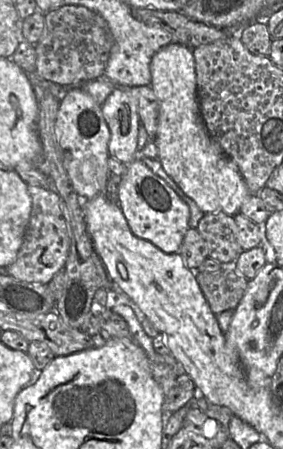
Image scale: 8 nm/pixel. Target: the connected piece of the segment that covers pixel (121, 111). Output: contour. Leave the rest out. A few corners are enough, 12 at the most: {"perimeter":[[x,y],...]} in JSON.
{"perimeter":[[115,86],[101,110],[109,156],[131,163],[137,152],[136,99]]}

